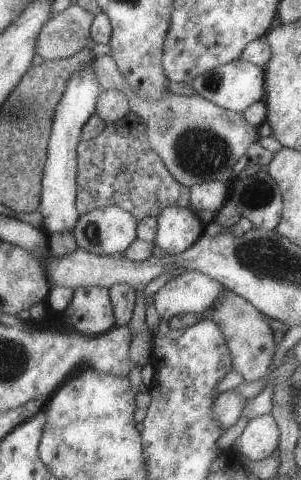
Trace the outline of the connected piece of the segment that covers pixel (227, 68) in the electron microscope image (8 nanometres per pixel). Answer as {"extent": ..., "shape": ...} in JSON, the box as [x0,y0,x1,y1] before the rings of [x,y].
{"extent":[189,59,264,112],"shape":[[[236,59],[216,68],[209,68],[204,74],[196,76],[189,84],[195,94],[212,102],[224,110],[242,112],[251,104],[264,98],[264,70],[246,60]]]}

